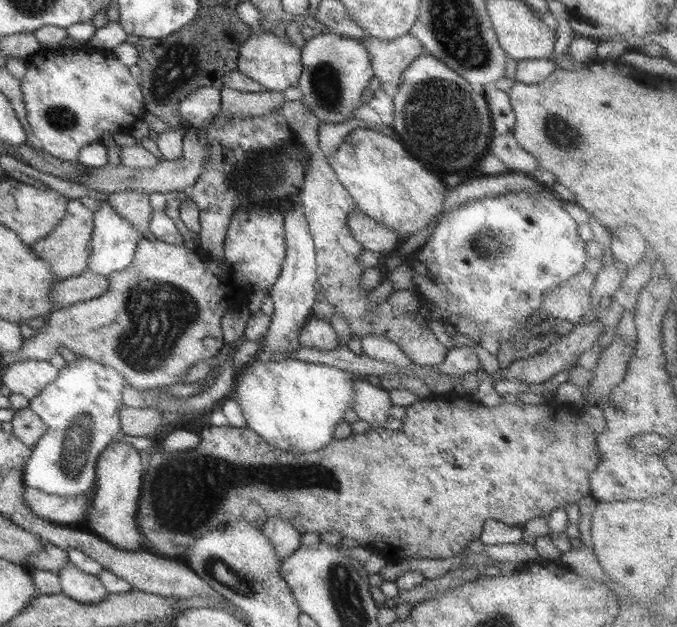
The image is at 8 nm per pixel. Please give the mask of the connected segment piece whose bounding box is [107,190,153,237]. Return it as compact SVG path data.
M125 190L109 193L107 199L110 207L120 214L122 219L128 221L136 231L142 232L142 235L146 237L153 212L148 194L137 190Z

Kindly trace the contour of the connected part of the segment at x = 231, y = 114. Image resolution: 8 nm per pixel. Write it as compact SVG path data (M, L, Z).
M233 88L221 89L221 116L227 118L248 118L264 116L269 112L281 111L286 98L282 93L262 91L259 93L240 92Z

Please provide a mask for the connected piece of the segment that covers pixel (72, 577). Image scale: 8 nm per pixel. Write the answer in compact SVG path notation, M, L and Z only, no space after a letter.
M65 562L58 575L62 594L76 602L98 604L109 595L97 576L80 570L74 563Z

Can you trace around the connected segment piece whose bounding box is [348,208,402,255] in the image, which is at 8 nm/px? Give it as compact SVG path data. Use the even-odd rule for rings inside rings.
M358 208L348 214L348 229L350 229L352 239L358 242L364 251L385 255L402 244L396 231L388 229L386 225L376 223L374 219L358 211Z

